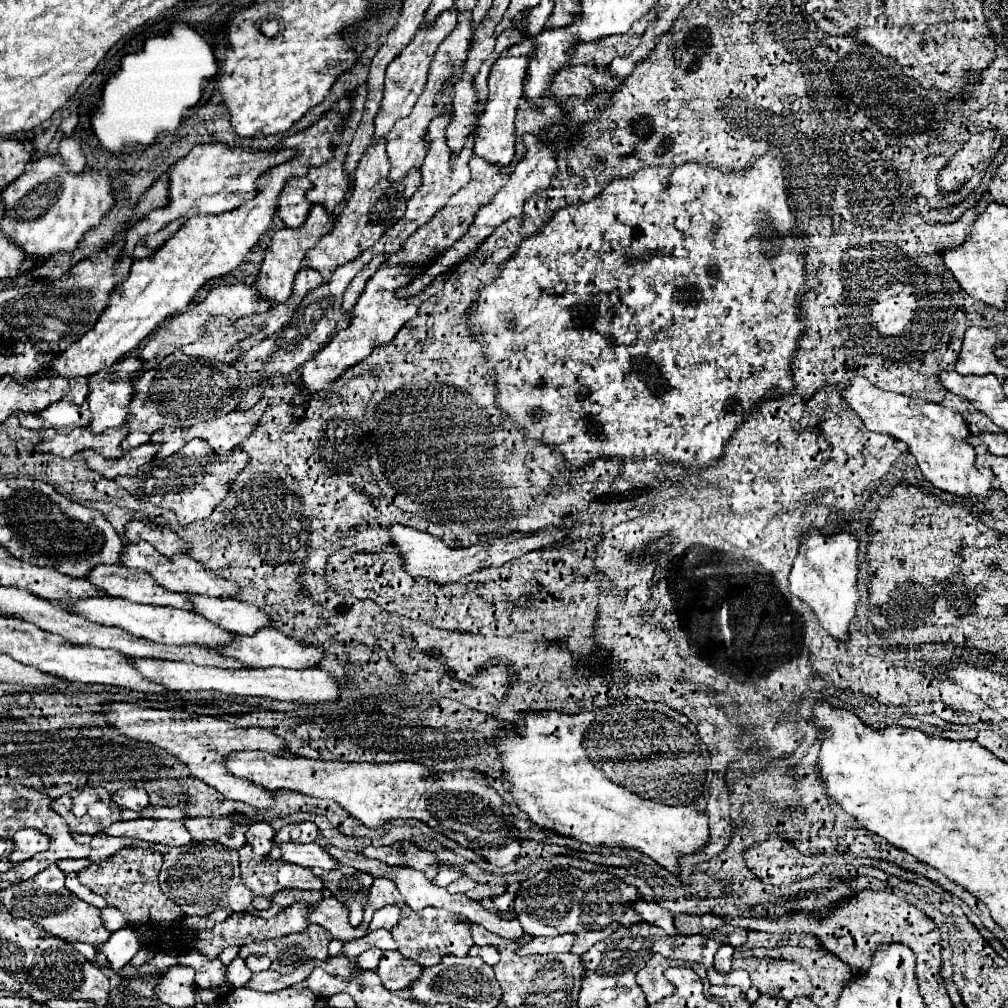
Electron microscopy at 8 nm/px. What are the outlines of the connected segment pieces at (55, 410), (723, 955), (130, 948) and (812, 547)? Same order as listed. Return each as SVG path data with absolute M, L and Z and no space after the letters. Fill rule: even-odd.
M67 397L39 413L17 413L17 417L25 429L55 429L57 433L71 433L77 427L87 427L91 421L87 403L75 405Z
M721 945L721 949L715 955L715 967L721 973L727 973L731 969L731 959L733 959L733 947L731 945Z
M123 927L109 937L109 941L101 947L101 953L105 953L111 968L117 973L119 967L129 963L129 959L140 949L139 933L131 927Z
M809 529L803 535L799 557L793 561L789 573L791 593L811 607L811 611L817 615L819 623L831 637L843 643L849 643L849 623L855 617L855 607L859 601L857 547L859 541L847 531L823 535L821 531Z

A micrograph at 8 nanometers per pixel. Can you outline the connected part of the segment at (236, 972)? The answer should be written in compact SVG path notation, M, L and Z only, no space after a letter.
M235 957L225 969L225 979L233 989L235 987L237 989L245 989L249 979L251 979L251 971L247 969L247 965L245 965L245 961L241 957Z

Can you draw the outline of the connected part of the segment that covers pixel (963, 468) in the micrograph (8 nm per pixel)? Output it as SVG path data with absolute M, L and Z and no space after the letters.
M855 377L845 391L845 399L849 401L851 409L863 419L865 427L875 433L891 435L899 441L905 441L909 445L909 451L915 455L921 473L937 485L935 489L945 489L943 493L955 493L967 495L967 497L979 497L989 495L993 489L995 475L987 469L977 469L975 465L975 449L969 445L969 427L965 419L945 409L937 403L929 401L915 401L911 397L891 393L877 389L873 383L869 383L865 377Z

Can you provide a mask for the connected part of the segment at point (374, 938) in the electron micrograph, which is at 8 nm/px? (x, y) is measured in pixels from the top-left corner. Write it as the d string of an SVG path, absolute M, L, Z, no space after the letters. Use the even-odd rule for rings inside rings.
M379 929L379 931L369 931L365 935L365 943L367 943L367 949L369 947L379 947L381 951L387 951L387 949L397 949L397 943L393 941L391 933L387 929Z

